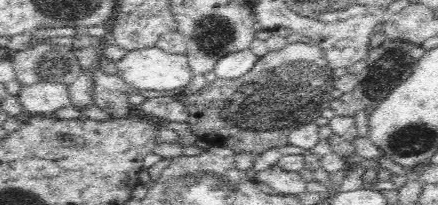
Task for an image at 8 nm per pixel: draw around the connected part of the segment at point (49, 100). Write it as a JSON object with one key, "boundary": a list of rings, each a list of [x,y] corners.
{"boundary":[[[52,81],[34,83],[24,86],[18,97],[24,111],[36,116],[51,116],[59,109],[73,105],[66,83]]]}

